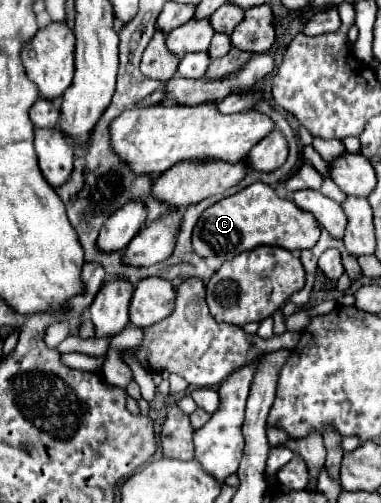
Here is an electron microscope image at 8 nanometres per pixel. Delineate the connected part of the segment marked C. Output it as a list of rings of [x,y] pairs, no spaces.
[[[255,182],[239,190],[237,194],[227,196],[209,206],[201,214],[193,230],[193,250],[203,258],[217,256],[219,260],[231,260],[237,254],[253,250],[255,246],[261,244],[281,246],[285,250],[295,252],[315,246],[317,240],[319,240],[319,224],[315,222],[315,216],[307,214],[305,210],[299,210],[287,198],[279,198],[277,192],[263,182]]]

